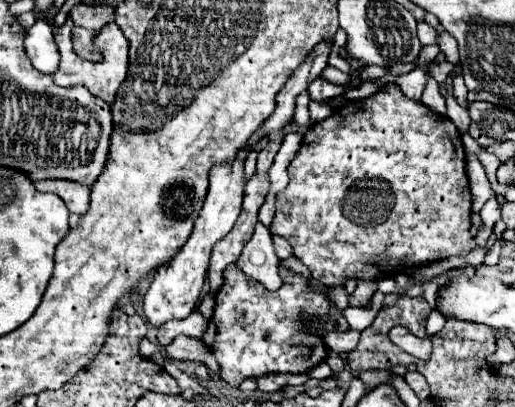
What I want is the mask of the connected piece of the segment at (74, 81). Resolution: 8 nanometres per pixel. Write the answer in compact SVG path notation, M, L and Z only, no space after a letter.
M67 18L67 22L59 28L55 28L53 36L55 36L55 42L57 42L57 48L59 48L59 54L61 54L61 62L59 62L59 70L53 74L53 80L57 82L57 86L85 86L91 94L99 96L101 100L105 100L107 104L113 104L115 100L115 92L117 88L123 84L125 80L125 72L127 72L127 52L129 52L129 46L127 46L127 40L123 38L123 32L119 30L117 24L111 24L111 26L105 26L97 38L95 38L95 44L103 50L103 60L101 62L89 62L89 60L83 60L79 58L75 52L73 52L73 44L71 44L71 20Z

